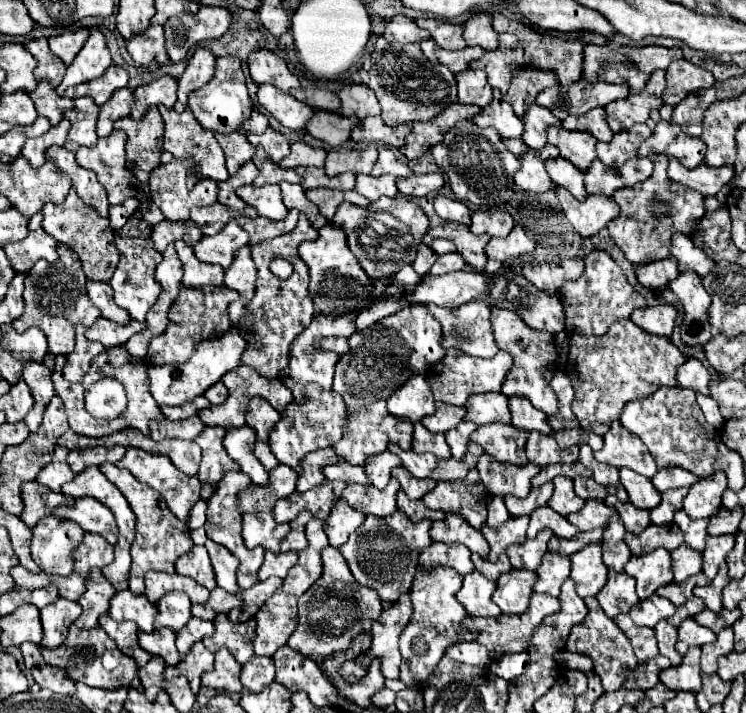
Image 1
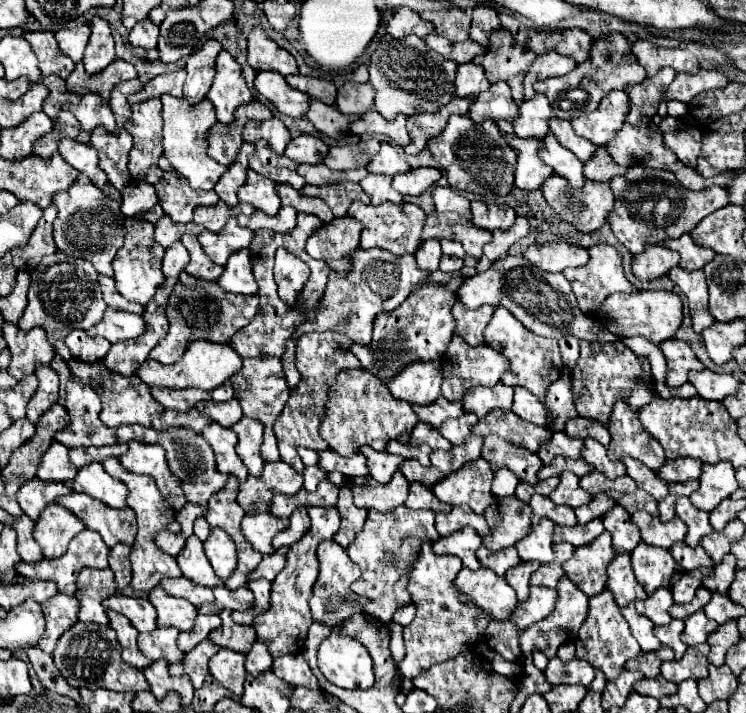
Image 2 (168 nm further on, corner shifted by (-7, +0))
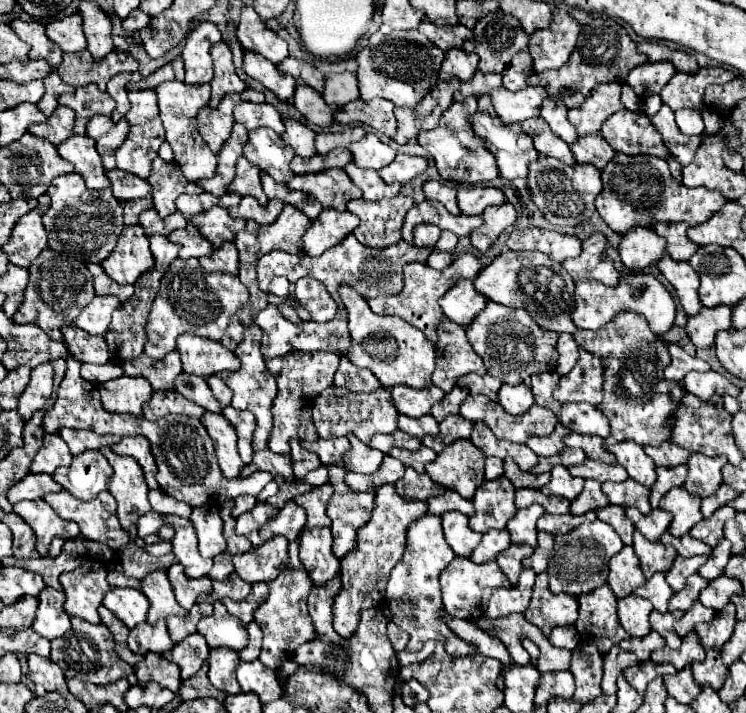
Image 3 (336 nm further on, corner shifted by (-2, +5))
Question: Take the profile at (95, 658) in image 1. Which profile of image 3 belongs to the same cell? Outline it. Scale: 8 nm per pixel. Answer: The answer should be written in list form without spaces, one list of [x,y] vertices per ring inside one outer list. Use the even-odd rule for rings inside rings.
[[[71,616],[69,632],[51,640],[51,660],[63,670],[65,678],[79,678],[83,682],[93,682],[93,684],[101,684],[101,686],[117,682],[121,678],[129,680],[131,686],[137,684],[133,666],[129,666],[115,654],[115,642],[111,638],[111,632],[107,630],[107,626],[91,624],[77,616]]]

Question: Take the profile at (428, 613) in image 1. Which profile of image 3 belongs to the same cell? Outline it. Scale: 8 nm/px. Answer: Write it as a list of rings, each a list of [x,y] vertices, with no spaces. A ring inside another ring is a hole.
[[[427,514],[427,518],[419,518],[419,522],[411,522],[407,530],[407,546],[403,558],[395,564],[391,570],[389,582],[387,582],[387,592],[385,592],[385,604],[389,604],[393,612],[393,622],[409,632],[409,644],[407,652],[417,652],[423,648],[425,640],[439,640],[447,642],[447,638],[455,636],[455,632],[449,628],[447,620],[447,610],[443,610],[441,602],[441,588],[439,588],[439,574],[447,564],[455,558],[453,550],[445,542],[443,528],[441,528],[441,518]]]

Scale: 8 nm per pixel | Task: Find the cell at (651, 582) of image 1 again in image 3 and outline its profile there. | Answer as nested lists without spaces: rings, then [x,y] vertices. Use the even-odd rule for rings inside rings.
[[[637,530],[633,534],[633,550],[641,562],[645,578],[651,578],[655,572],[667,572],[671,568],[671,562],[677,558],[673,546],[665,546],[661,542],[649,542]]]

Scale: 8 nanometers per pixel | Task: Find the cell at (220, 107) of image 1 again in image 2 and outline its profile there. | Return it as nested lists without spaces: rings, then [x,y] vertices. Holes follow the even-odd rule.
[[[220,51],[216,59],[214,85],[208,91],[206,99],[214,103],[220,123],[230,123],[236,107],[240,107],[242,103],[250,103],[254,99],[250,89],[246,87],[240,65],[228,51]]]

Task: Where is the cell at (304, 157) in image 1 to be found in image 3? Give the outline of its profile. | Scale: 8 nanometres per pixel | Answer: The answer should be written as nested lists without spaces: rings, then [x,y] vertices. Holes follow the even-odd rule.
[[[285,120],[285,132],[281,134],[281,138],[295,150],[297,156],[309,158],[317,154],[315,132],[297,120]]]

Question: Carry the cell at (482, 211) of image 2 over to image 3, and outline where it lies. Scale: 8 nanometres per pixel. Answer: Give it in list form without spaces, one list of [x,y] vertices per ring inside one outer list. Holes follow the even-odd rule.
[[[459,188],[457,202],[459,202],[461,214],[481,216],[487,206],[501,206],[507,200],[503,192],[497,188]]]

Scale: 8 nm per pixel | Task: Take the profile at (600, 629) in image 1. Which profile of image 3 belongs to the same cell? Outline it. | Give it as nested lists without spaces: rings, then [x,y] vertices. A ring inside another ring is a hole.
[[[607,584],[591,594],[579,596],[579,618],[575,628],[583,640],[595,642],[601,654],[607,654],[611,646],[631,638],[619,624],[617,598]]]

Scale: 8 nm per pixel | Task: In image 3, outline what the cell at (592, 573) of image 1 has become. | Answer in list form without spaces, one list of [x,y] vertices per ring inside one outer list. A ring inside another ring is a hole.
[[[595,520],[595,522],[585,522],[579,528],[575,528],[569,534],[557,534],[555,536],[555,550],[549,558],[549,588],[557,592],[567,592],[567,594],[583,594],[591,592],[607,582],[609,574],[609,560],[623,548],[621,538],[613,530],[611,524]]]

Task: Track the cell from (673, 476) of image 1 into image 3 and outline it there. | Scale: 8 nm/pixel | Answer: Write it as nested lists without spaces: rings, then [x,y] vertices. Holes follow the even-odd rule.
[[[669,440],[663,442],[661,446],[657,448],[651,448],[651,446],[645,446],[643,448],[647,456],[653,458],[655,466],[663,466],[663,468],[671,468],[671,466],[679,466],[679,464],[687,464],[687,458],[691,456],[691,452],[671,444]]]

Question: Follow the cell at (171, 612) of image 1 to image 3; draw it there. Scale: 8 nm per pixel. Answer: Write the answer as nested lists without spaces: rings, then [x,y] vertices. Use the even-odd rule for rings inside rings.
[[[157,570],[157,572],[147,574],[147,578],[141,580],[141,590],[151,602],[147,622],[155,624],[157,620],[165,620],[169,616],[183,618],[187,614],[187,610],[183,610],[179,606],[179,602],[175,600],[175,594],[173,594],[169,580],[165,576],[165,570]]]

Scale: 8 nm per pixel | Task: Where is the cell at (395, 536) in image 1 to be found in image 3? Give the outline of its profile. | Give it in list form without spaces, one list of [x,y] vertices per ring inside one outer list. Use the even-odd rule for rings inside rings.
[[[379,486],[375,492],[375,510],[371,520],[359,530],[357,546],[341,560],[341,590],[333,602],[333,628],[349,638],[359,620],[359,612],[383,604],[383,590],[391,568],[401,560],[405,550],[405,534],[411,522],[427,514],[425,502],[407,502],[395,492],[395,486]]]

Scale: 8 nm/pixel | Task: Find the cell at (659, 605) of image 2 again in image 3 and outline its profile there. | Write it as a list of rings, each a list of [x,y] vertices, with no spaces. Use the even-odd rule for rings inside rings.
[[[655,574],[655,576],[651,576],[647,580],[645,586],[637,588],[635,594],[641,596],[641,598],[647,598],[657,612],[667,612],[667,602],[673,596],[673,590],[665,582],[665,576],[663,574]]]

